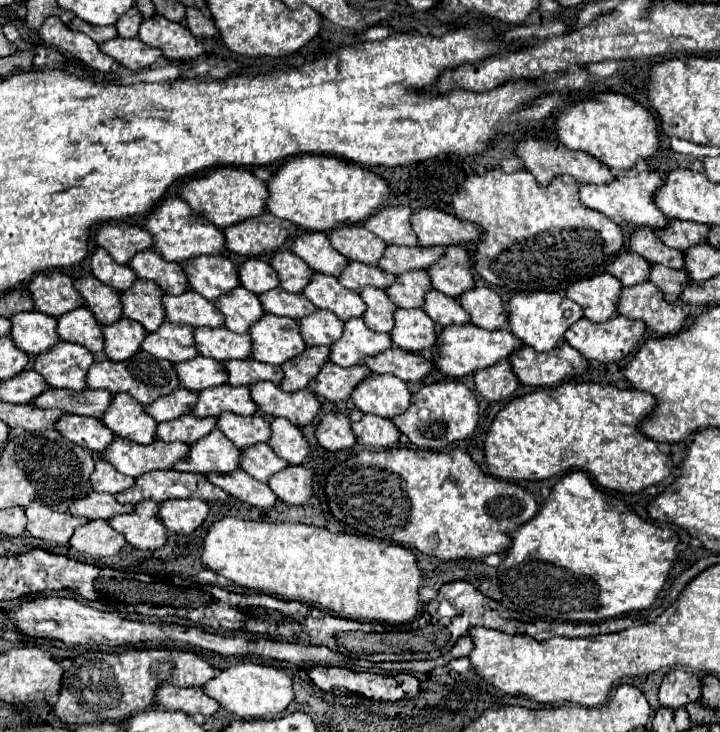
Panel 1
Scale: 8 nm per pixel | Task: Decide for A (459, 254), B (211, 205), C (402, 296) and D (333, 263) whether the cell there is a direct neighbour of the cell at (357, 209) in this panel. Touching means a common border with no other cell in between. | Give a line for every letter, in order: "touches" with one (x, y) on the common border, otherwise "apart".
A: apart
B: touches (268, 195)
C: apart
D: touches (317, 231)

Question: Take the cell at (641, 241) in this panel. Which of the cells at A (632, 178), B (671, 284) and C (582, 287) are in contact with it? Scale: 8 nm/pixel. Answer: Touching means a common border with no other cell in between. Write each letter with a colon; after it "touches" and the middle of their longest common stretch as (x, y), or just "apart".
A: touches (648, 227)
B: touches (668, 266)
C: apart

